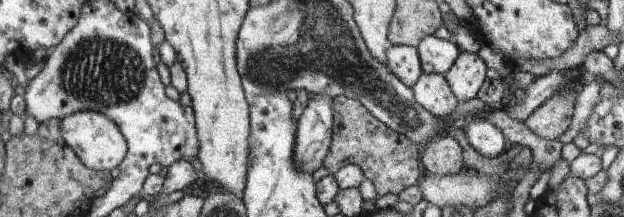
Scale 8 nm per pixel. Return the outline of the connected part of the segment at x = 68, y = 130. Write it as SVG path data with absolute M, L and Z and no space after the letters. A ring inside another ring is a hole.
M76 111L69 117L62 118L61 134L65 142L81 158L82 163L101 174L109 173L115 167L119 167L128 153L128 140L121 128L104 113L98 113L98 111Z

